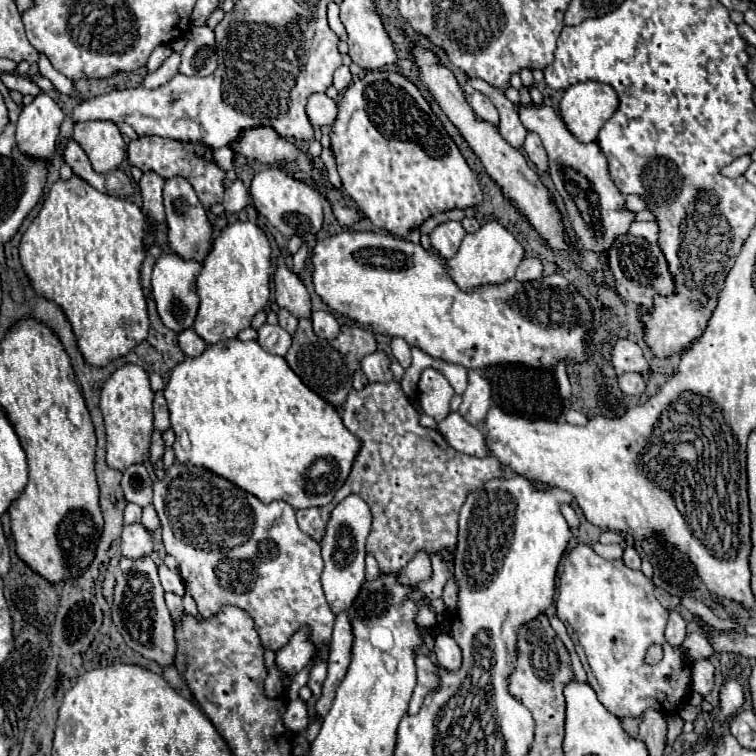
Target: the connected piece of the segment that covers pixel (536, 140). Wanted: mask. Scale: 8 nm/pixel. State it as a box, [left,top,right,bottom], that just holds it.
[524,133,548,171]

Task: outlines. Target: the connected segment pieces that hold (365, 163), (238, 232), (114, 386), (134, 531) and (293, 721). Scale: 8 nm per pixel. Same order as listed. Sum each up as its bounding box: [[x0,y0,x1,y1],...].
[[330,71,482,237],[194,223,270,345],[100,365,154,471],[122,523,152,559],[284,699,310,733]]

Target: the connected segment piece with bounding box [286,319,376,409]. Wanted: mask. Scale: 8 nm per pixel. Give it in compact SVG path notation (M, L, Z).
M300 319L298 329L294 333L292 347L286 353L286 361L292 367L292 371L320 397L324 397L334 407L342 407L346 401L346 395L352 389L352 375L360 367L360 359L368 353L376 351L376 339L374 333L366 327L360 327L356 323L348 323L340 329L340 335L332 341L320 339L314 335L310 319Z

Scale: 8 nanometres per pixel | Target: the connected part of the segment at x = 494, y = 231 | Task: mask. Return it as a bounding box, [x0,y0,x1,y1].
[448,221,524,289]

